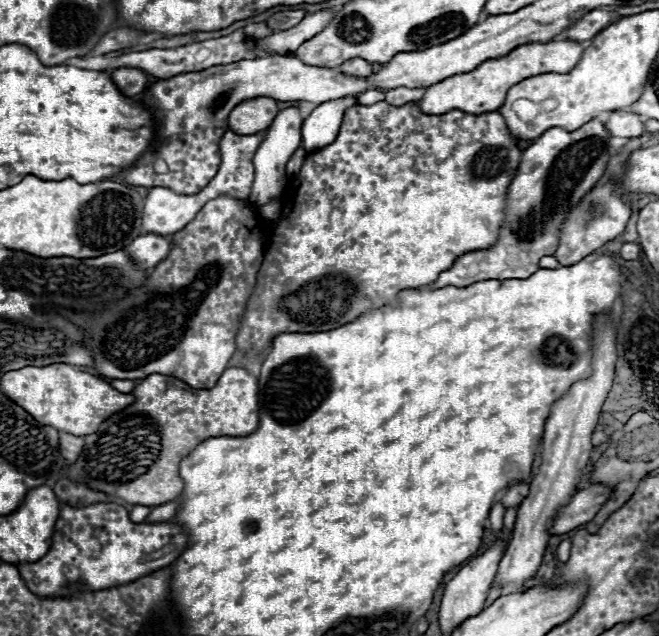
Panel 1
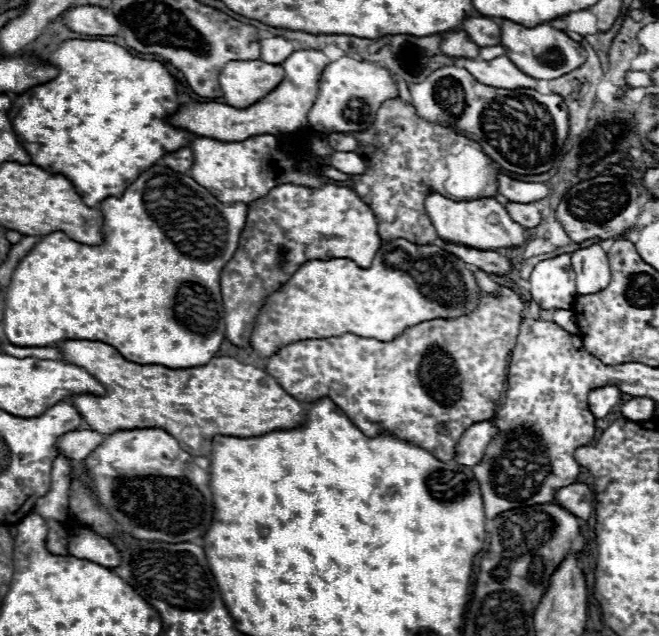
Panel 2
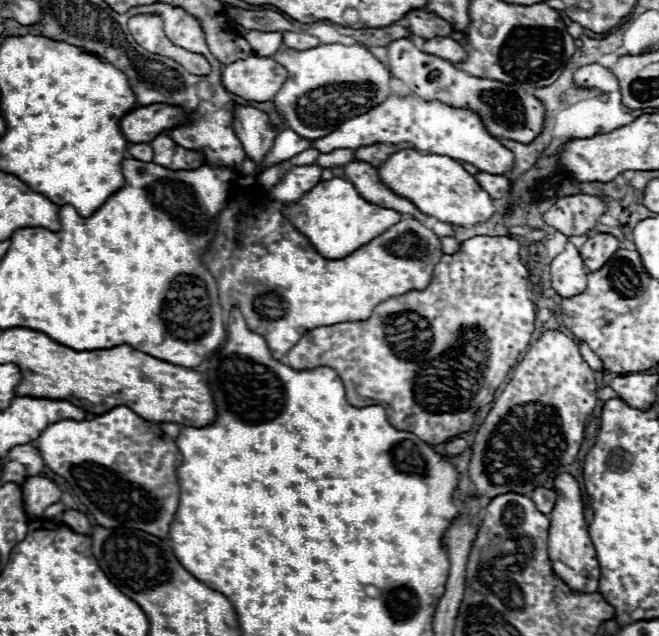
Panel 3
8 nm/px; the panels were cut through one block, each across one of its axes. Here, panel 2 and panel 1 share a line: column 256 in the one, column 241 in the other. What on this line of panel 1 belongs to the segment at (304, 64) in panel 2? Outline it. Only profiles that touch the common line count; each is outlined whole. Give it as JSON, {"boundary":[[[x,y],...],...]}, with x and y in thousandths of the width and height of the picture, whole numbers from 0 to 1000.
{"boundary":[[[395,151],[382,157],[364,160],[346,186],[349,204],[358,211],[388,211],[395,204],[404,204],[416,186],[422,182],[422,167],[419,157]]]}

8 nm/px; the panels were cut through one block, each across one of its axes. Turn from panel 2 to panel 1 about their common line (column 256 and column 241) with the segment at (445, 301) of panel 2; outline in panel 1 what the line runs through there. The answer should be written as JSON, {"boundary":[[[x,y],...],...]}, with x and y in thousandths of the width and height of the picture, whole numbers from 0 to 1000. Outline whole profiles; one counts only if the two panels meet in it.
{"boundary":[[[571,160],[564,167],[534,167],[525,173],[516,208],[510,220],[480,239],[470,239],[449,277],[440,280],[431,311],[428,311],[428,340],[425,349],[419,349],[413,381],[404,390],[401,412],[388,434],[385,459],[376,472],[376,481],[364,503],[364,519],[358,525],[358,544],[370,557],[395,557],[407,544],[413,544],[416,531],[428,522],[495,522],[507,519],[519,509],[534,506],[546,494],[592,478],[601,472],[601,459],[619,456],[619,453],[637,453],[649,450],[662,440],[662,434],[674,425],[680,425],[689,409],[716,393],[734,393],[744,390],[759,362],[759,349],[765,343],[765,314],[768,299],[783,274],[783,264],[789,258],[792,239],[786,236],[786,220],[771,208],[765,186],[756,176],[737,176],[737,179],[707,179],[698,173],[686,173],[680,179],[668,182],[649,182],[634,173],[631,160],[619,160],[613,167],[592,167],[586,160]]]}

